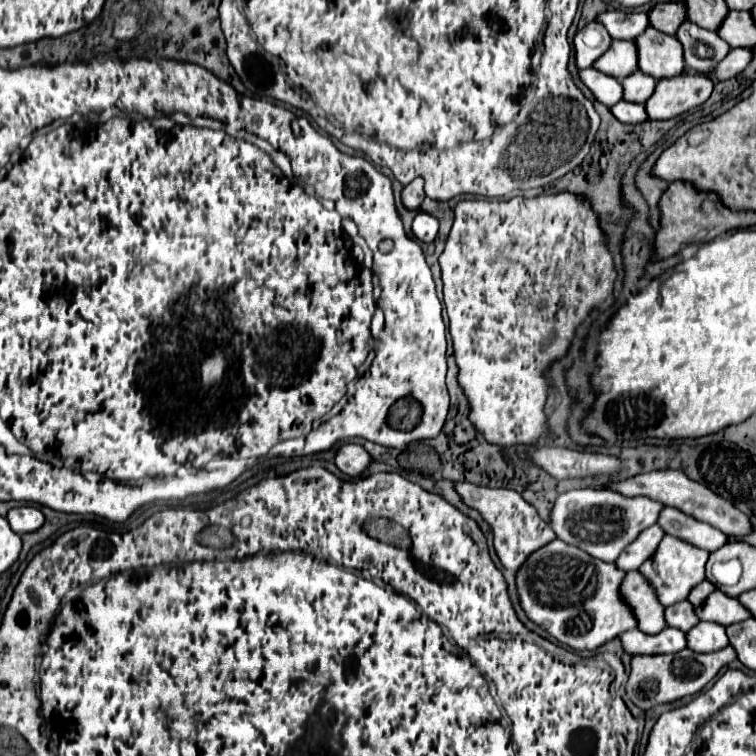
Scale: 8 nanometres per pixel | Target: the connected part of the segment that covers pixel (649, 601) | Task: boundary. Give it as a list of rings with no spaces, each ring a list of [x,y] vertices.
[[[637,570],[625,574],[619,594],[621,600],[633,610],[633,616],[637,618],[637,628],[641,632],[657,634],[665,628],[665,618],[661,618],[665,608],[657,602],[653,588],[649,586],[649,582],[645,582],[645,578],[641,578]]]

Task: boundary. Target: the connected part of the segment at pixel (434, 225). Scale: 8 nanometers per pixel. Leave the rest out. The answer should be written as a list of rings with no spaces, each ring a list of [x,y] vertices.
[[[417,212],[415,220],[413,220],[413,226],[411,226],[411,232],[417,240],[421,242],[433,242],[435,236],[437,236],[437,230],[439,230],[439,222],[437,218],[433,218],[431,214],[427,212]]]

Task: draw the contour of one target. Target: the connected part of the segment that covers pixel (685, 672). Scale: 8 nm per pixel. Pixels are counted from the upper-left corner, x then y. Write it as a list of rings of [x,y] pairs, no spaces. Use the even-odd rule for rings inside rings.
[[[731,646],[711,652],[711,654],[697,654],[697,652],[685,648],[677,654],[633,656],[631,658],[631,674],[627,680],[627,696],[641,710],[649,710],[659,704],[671,704],[683,696],[691,696],[691,694],[701,692],[715,678],[715,674],[723,666],[733,662],[735,658],[737,656]]]

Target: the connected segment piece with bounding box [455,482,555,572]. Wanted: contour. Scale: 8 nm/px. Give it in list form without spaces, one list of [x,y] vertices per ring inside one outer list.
[[[455,482],[455,490],[461,496],[463,504],[477,510],[483,516],[483,520],[491,526],[495,552],[507,570],[517,572],[517,566],[521,566],[521,562],[525,562],[527,554],[545,546],[545,542],[555,540],[551,526],[545,520],[541,520],[539,514],[533,510],[533,506],[529,502],[525,502],[521,498],[521,494],[517,494],[515,490],[483,488],[483,486],[475,486],[469,482]]]

